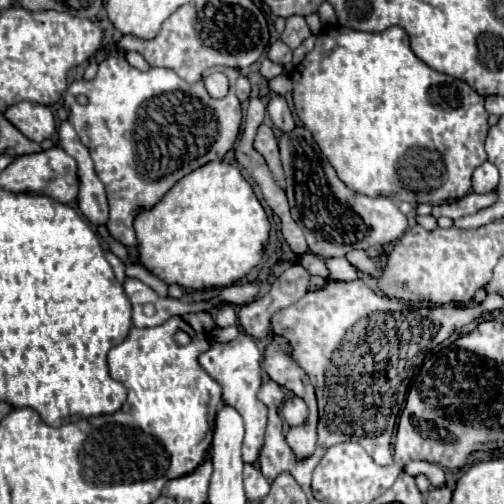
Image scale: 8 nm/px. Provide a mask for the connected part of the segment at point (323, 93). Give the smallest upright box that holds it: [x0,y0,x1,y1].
[290,26,488,204]

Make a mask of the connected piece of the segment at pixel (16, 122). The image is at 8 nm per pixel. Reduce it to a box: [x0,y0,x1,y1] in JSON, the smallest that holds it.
[4,102,56,142]

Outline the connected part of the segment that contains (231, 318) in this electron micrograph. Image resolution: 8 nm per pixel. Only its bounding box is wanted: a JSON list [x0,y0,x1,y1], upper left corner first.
[214,304,238,328]

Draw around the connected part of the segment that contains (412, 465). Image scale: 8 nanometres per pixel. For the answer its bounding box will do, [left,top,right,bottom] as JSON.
[404,461,435,478]

